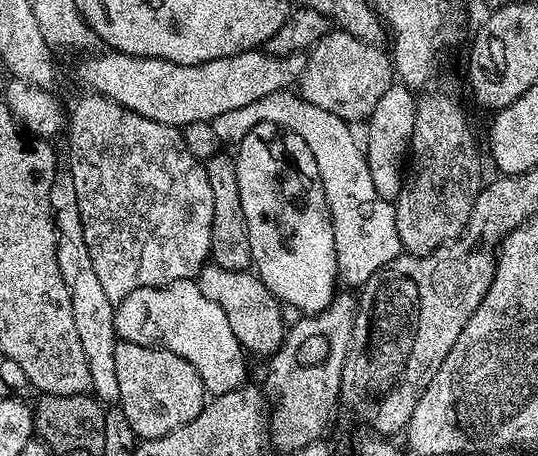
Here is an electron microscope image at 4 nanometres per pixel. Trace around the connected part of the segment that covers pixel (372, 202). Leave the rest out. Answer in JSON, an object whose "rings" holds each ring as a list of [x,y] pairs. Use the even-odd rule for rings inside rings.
{"rings":[[[294,91],[273,92],[266,95],[264,99],[258,99],[245,107],[240,107],[237,111],[224,111],[224,115],[216,115],[213,121],[216,131],[216,139],[222,141],[223,146],[234,147],[238,142],[248,135],[248,131],[257,129],[264,124],[273,124],[289,130],[291,133],[300,135],[304,143],[308,143],[308,151],[312,151],[312,159],[316,159],[316,167],[320,171],[320,179],[324,183],[324,195],[330,208],[330,218],[334,228],[334,238],[336,239],[336,261],[339,270],[344,271],[344,281],[355,287],[366,284],[376,271],[380,271],[392,259],[396,259],[403,252],[400,243],[400,235],[396,235],[396,215],[393,204],[389,201],[379,200],[376,193],[375,184],[372,183],[372,176],[369,174],[369,164],[363,146],[354,138],[351,126],[344,119],[332,115],[332,111],[322,111],[320,107],[314,107]]]}

